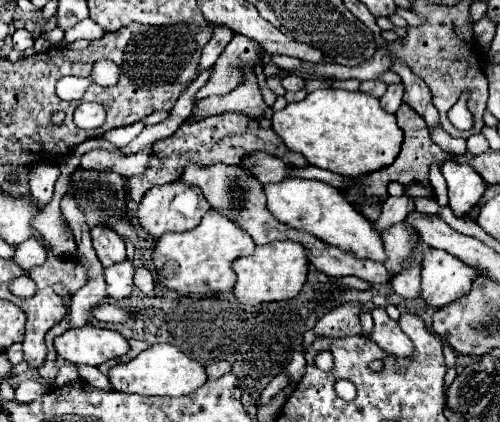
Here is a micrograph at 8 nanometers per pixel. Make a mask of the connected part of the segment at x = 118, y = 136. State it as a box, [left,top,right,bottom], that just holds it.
[102,122,144,148]

